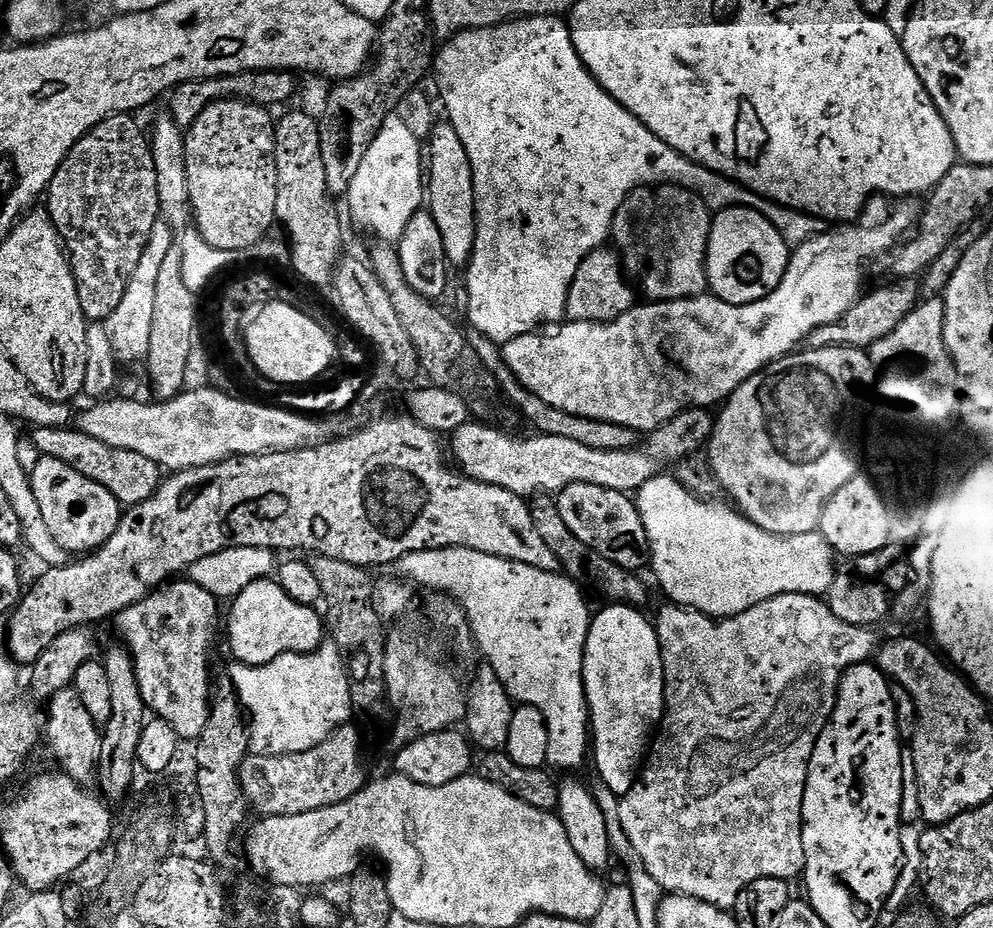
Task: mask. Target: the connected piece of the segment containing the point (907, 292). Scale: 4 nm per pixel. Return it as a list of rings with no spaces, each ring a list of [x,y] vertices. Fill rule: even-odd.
[[[896,278],[893,284],[884,284],[873,292],[865,291],[859,300],[842,314],[836,322],[826,322],[826,326],[818,326],[818,330],[810,330],[804,339],[803,347],[807,350],[826,350],[827,348],[858,348],[871,350],[877,342],[890,334],[921,303],[922,288],[915,279]]]

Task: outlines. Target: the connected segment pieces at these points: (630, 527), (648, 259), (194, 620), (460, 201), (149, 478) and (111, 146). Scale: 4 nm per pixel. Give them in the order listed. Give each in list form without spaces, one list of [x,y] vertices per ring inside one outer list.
[[[571,484],[559,493],[558,503],[562,518],[566,526],[570,526],[574,538],[590,546],[590,550],[602,554],[602,558],[610,558],[610,562],[633,574],[639,573],[639,568],[649,563],[648,535],[631,495],[606,490],[602,486]]]
[[[676,184],[639,188],[629,194],[626,202],[622,202],[622,206],[616,211],[610,240],[618,249],[625,269],[633,277],[636,275],[640,279],[640,288],[648,295],[645,297],[649,301],[693,300],[695,296],[703,296],[709,291],[708,239],[712,218],[713,213],[702,202],[702,198],[688,188],[680,188]]]
[[[180,578],[157,588],[142,602],[122,610],[114,618],[114,625],[124,639],[121,640],[123,647],[127,648],[136,667],[145,709],[155,719],[166,721],[184,742],[196,741],[202,730],[206,730],[206,718],[210,718],[214,691],[212,643],[216,640],[216,607],[216,597],[202,590],[202,586],[194,581]]]
[[[437,122],[433,126],[430,146],[432,146],[432,160],[430,156],[430,163],[426,168],[426,204],[431,211],[434,222],[438,222],[438,231],[442,233],[442,246],[446,246],[446,258],[448,259],[449,265],[456,266],[456,264],[461,264],[461,266],[464,266],[472,259],[472,251],[474,250],[474,244],[476,242],[476,195],[474,194],[470,158],[466,158],[466,146],[462,146],[462,138],[458,138],[458,130],[454,130],[454,126],[447,122]]]
[[[33,427],[32,444],[40,451],[41,457],[49,456],[58,462],[66,462],[70,470],[78,470],[82,478],[90,478],[90,482],[98,482],[121,506],[131,506],[146,502],[159,490],[162,483],[162,470],[150,458],[142,454],[134,454],[134,450],[118,450],[114,446],[106,446],[106,442],[98,442],[98,438],[90,438],[90,434],[67,428]]]
[[[117,114],[91,128],[66,154],[46,193],[46,211],[72,262],[78,298],[89,322],[106,321],[118,310],[122,294],[126,294],[126,286],[130,286],[130,278],[134,278],[134,270],[138,270],[138,262],[142,262],[142,254],[162,220],[152,146],[136,119],[132,114]]]

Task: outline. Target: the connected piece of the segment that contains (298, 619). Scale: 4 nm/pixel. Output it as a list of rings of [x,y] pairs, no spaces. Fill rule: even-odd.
[[[275,579],[250,582],[242,594],[231,601],[228,612],[228,644],[232,647],[232,660],[262,666],[274,662],[287,652],[315,652],[326,640],[326,624],[315,607],[299,604],[282,590]]]

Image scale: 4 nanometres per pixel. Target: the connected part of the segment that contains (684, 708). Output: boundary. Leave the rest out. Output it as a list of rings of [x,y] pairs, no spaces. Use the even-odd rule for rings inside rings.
[[[806,594],[775,596],[742,614],[727,618],[703,616],[701,612],[694,612],[690,608],[667,607],[654,616],[664,667],[664,719],[658,725],[634,786],[620,797],[620,821],[626,838],[630,838],[630,846],[638,850],[638,858],[642,858],[650,878],[658,882],[660,889],[674,896],[689,896],[715,908],[730,910],[738,894],[742,894],[750,882],[758,882],[758,878],[778,878],[792,882],[795,876],[797,879],[803,873],[806,854],[802,846],[802,802],[810,758],[822,730],[832,716],[841,678],[855,664],[873,659],[878,647],[877,633],[840,623],[832,617],[823,599]]]

